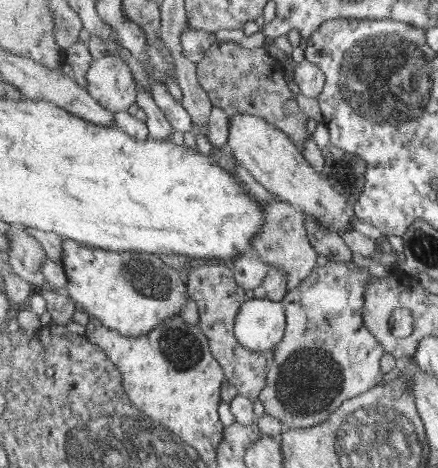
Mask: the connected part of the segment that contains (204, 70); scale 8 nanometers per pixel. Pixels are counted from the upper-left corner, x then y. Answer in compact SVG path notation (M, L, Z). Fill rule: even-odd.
M234 41L214 43L205 57L197 64L199 81L208 92L214 106L231 113L260 115L270 124L288 133L304 152L305 142L311 138L308 132L308 116L296 102L296 95L284 79L284 62L273 57L267 46L255 49L243 48Z

